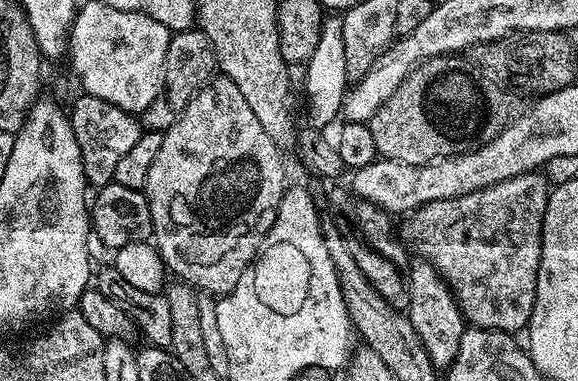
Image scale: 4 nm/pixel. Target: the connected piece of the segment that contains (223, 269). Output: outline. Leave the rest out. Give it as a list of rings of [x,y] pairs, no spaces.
[[[216,78],[205,84],[186,110],[182,110],[174,126],[162,133],[162,146],[154,154],[154,166],[150,166],[142,189],[150,206],[150,232],[153,237],[156,235],[154,244],[165,269],[201,293],[222,298],[232,292],[238,286],[238,278],[258,255],[255,236],[261,235],[260,223],[270,226],[276,221],[286,181],[280,152],[268,136],[271,136],[269,129],[254,118],[254,110],[242,98],[242,90],[227,78]]]

